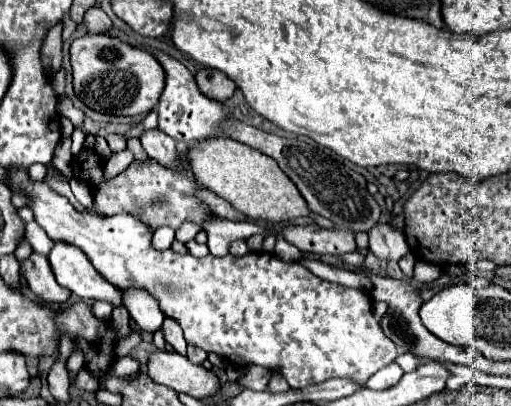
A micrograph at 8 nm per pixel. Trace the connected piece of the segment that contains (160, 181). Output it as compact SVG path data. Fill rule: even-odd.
M83 148L77 156L73 156L71 168L73 168L75 178L79 178L91 186L93 200L95 200L95 212L99 212L99 214L105 214L105 216L115 216L119 212L133 214L135 218L143 220L143 224L147 224L151 228L151 232L155 232L161 226L179 230L179 226L183 222L195 222L203 230L205 222L211 220L215 214L205 202L201 202L197 198L199 184L193 178L189 160L181 158L181 156L177 160L179 160L177 170L171 170L151 158L143 160L143 162L135 160L119 176L113 176L111 180L107 180L107 178L103 178L105 160L95 150Z

